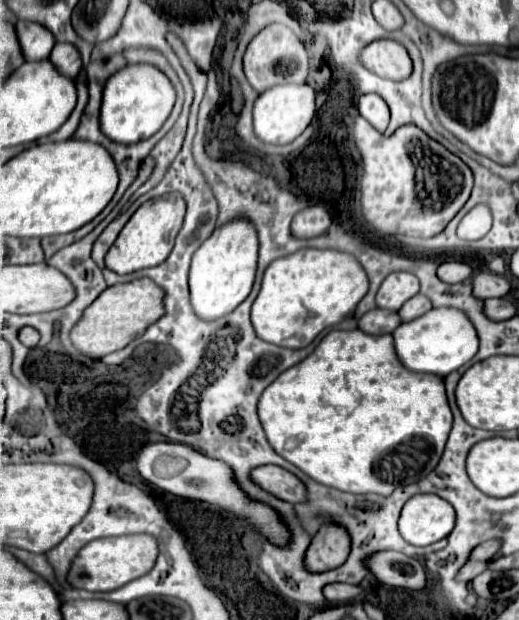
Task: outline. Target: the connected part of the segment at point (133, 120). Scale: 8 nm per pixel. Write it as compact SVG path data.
M129 64L113 74L103 90L101 102L101 132L119 144L135 144L153 136L175 104L175 90L169 78L151 64Z

